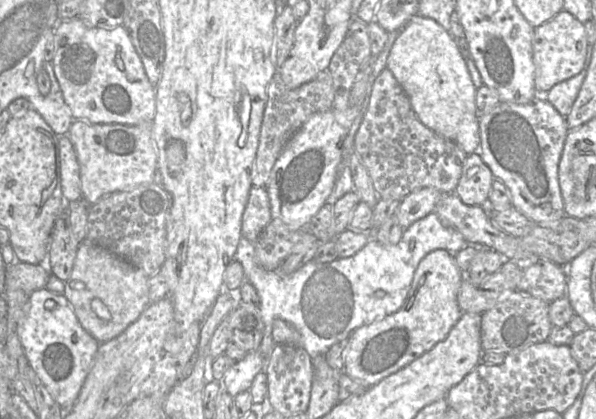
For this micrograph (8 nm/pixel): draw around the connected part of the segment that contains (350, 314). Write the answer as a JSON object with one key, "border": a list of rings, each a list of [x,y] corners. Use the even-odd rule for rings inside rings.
{"border":[[[431,212],[406,228],[401,240],[396,245],[384,245],[371,239],[351,257],[339,258],[328,263],[309,261],[289,275],[261,267],[255,257],[254,243],[242,236],[233,260],[241,263],[245,281],[250,282],[258,293],[259,311],[264,323],[264,332],[266,332],[267,327],[273,325],[273,321],[277,318],[292,324],[300,333],[299,346],[311,358],[315,358],[318,355],[325,355],[332,345],[347,339],[355,329],[398,311],[406,301],[414,273],[420,261],[428,253],[437,249],[444,249],[455,254],[467,245],[468,242],[459,231],[444,226],[438,215]]]}

